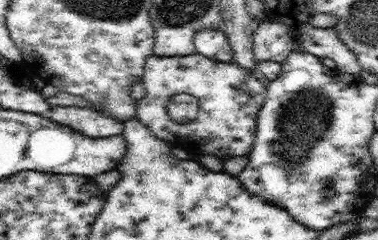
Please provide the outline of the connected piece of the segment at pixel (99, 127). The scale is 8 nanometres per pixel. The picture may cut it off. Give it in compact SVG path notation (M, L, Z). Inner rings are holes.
M55 106L51 109L51 116L61 125L71 127L74 131L93 138L105 138L121 135L124 122L103 114L97 108L78 106Z

